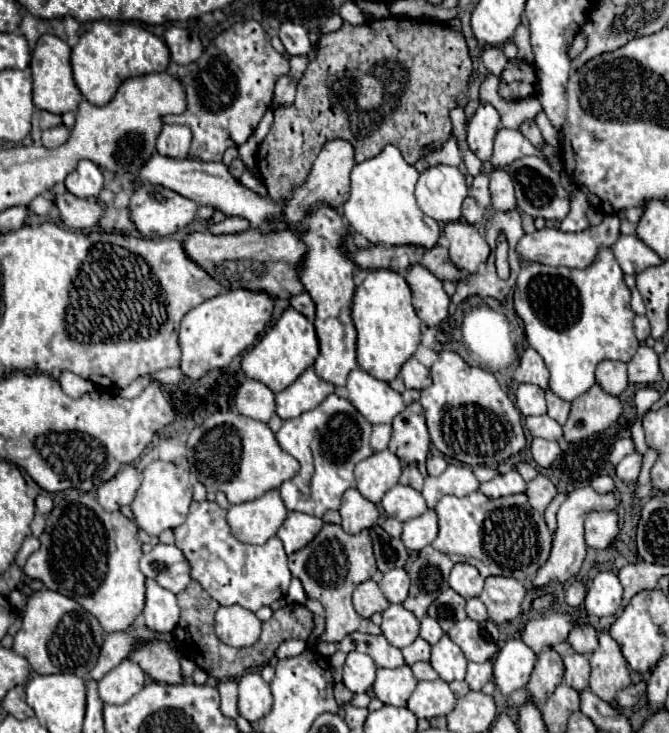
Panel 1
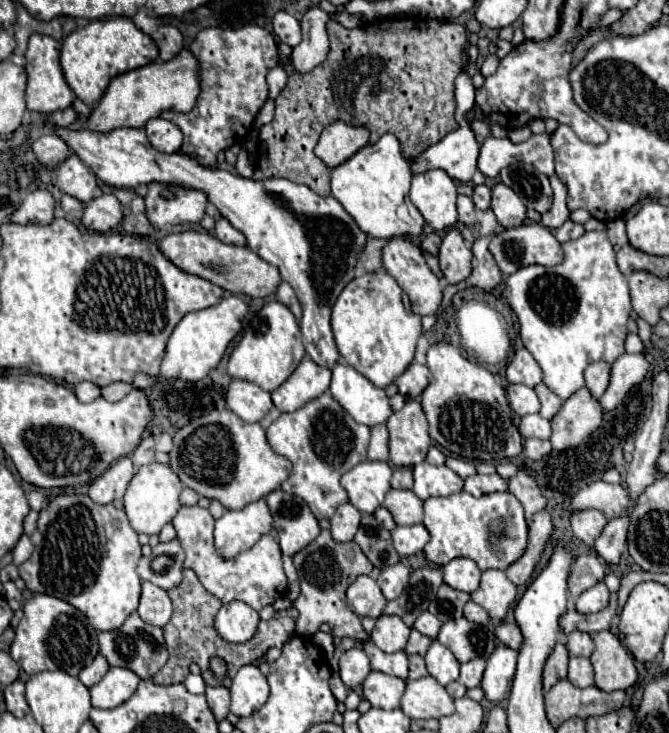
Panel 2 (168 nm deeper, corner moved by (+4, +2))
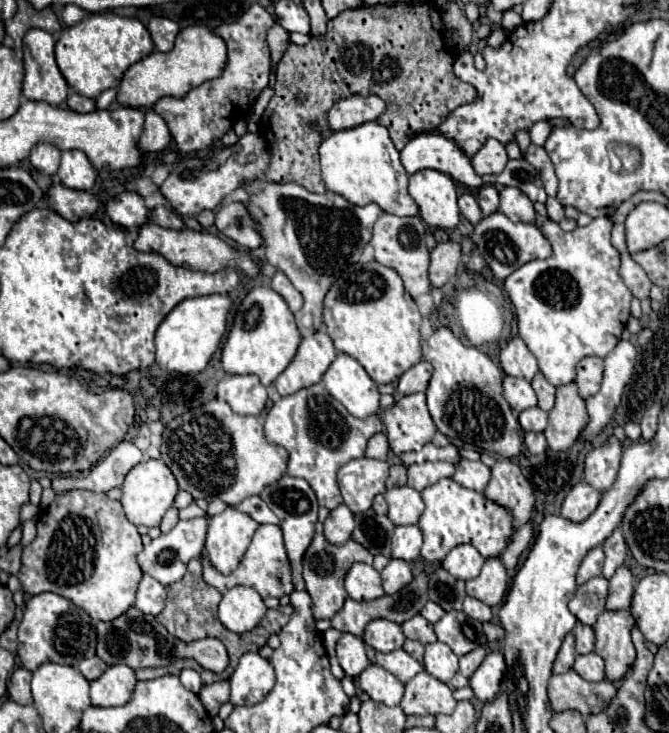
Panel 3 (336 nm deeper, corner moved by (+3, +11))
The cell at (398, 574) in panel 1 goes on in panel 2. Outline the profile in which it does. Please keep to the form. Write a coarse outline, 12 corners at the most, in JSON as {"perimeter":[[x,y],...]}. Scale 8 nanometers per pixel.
{"perimeter":[[401,562],[383,568],[377,584],[387,600],[395,600],[409,582]]}

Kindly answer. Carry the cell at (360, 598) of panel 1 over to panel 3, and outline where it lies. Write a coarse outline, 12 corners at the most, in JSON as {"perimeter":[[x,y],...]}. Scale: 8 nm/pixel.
{"perimeter":[[354,563],[344,589],[354,601],[384,595],[380,573]]}

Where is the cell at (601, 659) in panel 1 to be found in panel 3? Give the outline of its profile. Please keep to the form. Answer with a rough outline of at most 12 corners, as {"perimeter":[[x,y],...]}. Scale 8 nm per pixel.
{"perimeter":[[602,611],[596,653],[606,679],[618,681],[636,661],[630,611]]}

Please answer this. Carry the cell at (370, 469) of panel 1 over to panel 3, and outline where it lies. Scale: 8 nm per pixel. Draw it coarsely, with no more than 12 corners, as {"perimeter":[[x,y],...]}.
{"perimeter":[[354,459],[338,471],[344,505],[352,513],[372,507],[384,493],[388,463]]}

